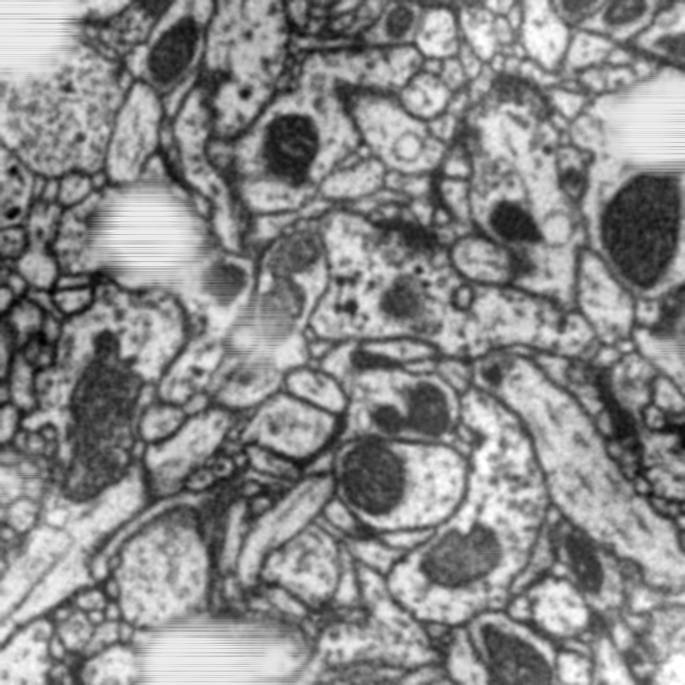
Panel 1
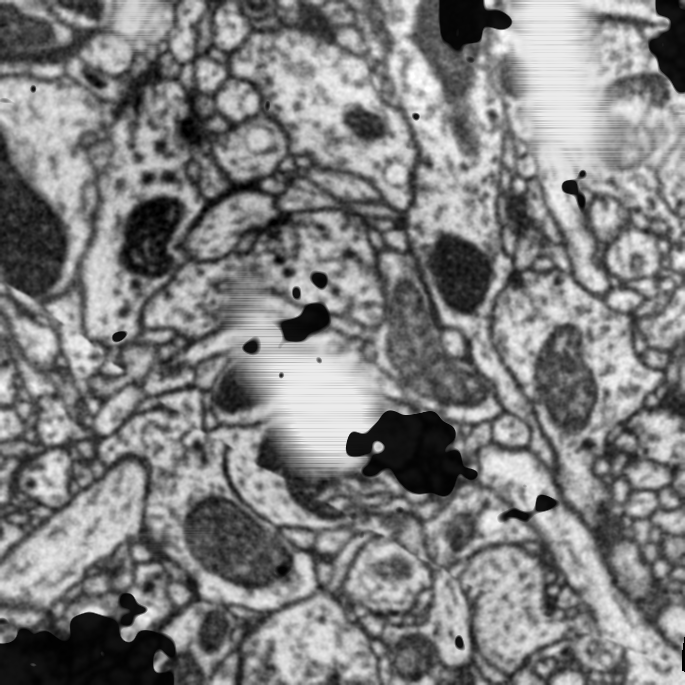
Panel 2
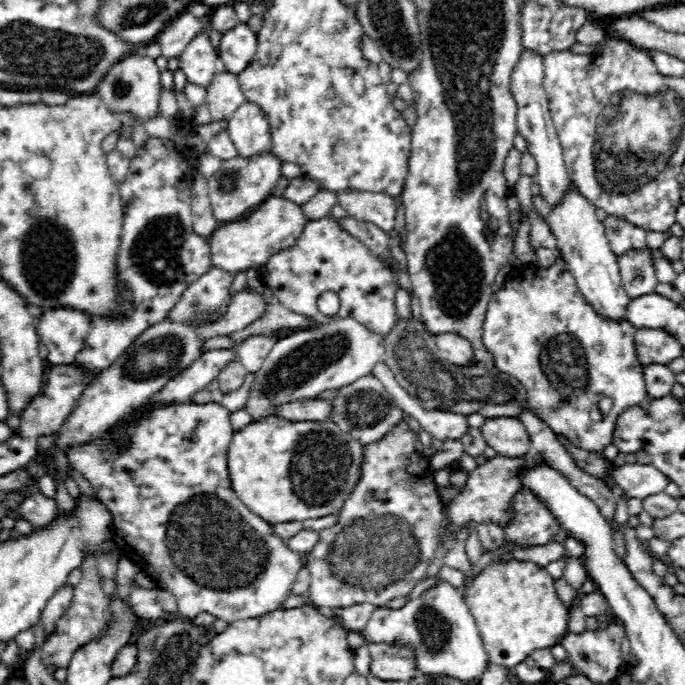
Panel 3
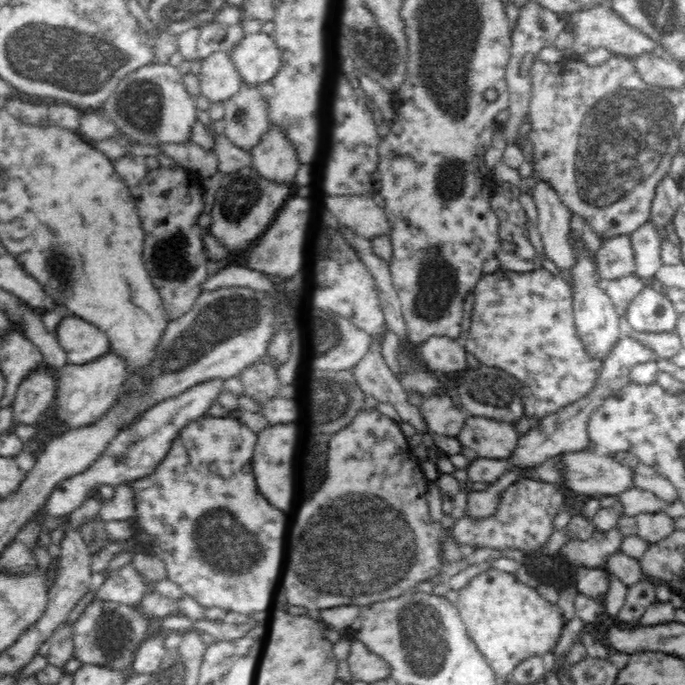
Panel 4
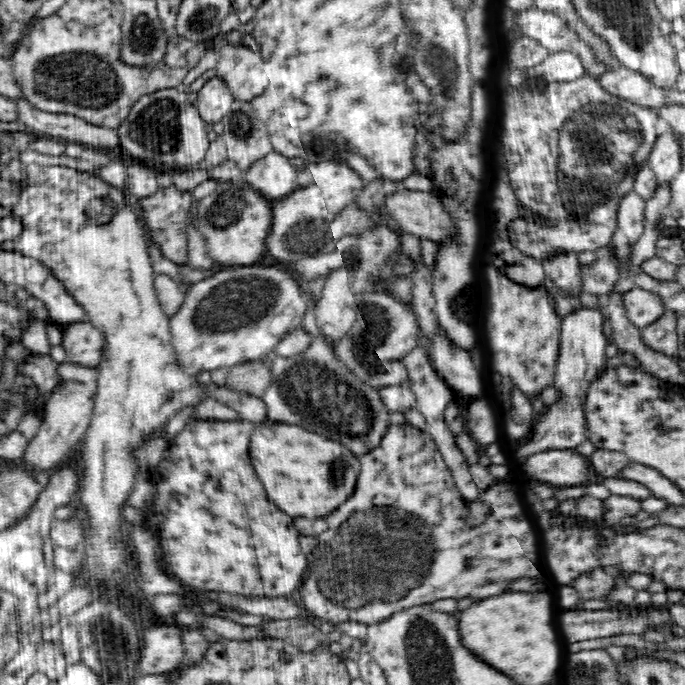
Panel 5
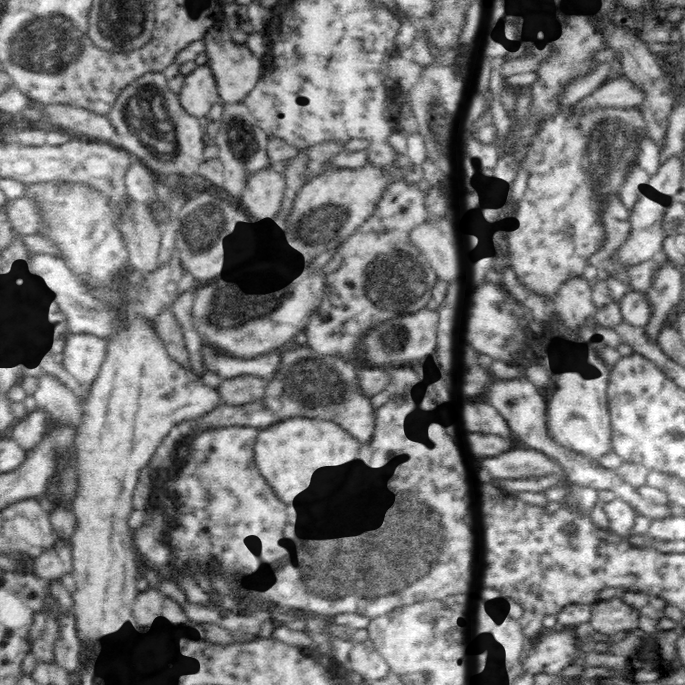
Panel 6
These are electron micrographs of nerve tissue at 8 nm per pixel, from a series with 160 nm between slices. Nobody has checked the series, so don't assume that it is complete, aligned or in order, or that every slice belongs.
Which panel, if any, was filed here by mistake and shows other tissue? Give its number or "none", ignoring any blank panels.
none

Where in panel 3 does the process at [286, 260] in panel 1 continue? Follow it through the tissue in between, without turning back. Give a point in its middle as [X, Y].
[412, 352]

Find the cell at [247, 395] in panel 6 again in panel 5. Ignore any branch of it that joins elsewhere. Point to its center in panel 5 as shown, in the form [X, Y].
[253, 378]

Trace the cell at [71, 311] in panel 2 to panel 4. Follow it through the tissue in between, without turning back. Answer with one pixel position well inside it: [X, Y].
[83, 342]

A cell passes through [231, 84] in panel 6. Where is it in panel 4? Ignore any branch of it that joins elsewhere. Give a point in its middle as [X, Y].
[257, 58]

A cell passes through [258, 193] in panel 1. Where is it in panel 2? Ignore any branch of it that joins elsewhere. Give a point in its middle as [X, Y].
[320, 94]

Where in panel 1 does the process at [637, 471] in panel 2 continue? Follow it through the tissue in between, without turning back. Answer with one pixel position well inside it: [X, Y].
[0, 484]

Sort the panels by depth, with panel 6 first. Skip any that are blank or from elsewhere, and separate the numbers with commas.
6, 5, 4, 3, 2, 1

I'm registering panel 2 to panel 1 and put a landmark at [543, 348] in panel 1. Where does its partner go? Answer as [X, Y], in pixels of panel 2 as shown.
[130, 344]

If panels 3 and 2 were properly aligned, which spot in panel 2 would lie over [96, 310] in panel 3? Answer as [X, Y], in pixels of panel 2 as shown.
[85, 310]

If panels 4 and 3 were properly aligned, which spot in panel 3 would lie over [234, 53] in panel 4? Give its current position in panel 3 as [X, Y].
[211, 49]

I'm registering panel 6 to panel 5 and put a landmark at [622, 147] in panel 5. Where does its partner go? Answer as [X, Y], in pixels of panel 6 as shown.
[637, 144]

